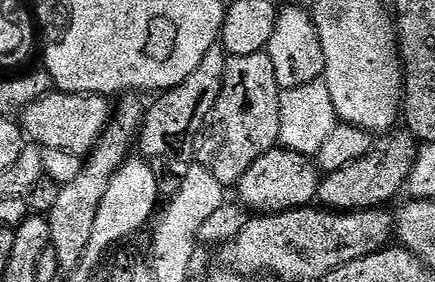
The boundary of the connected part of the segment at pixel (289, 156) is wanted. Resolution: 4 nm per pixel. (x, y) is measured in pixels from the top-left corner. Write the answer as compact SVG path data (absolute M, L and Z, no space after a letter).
M277 145L272 151L266 151L264 155L257 157L257 161L253 161L253 165L241 176L237 184L237 199L244 208L255 213L296 211L298 207L316 202L320 178L320 168L308 156Z

